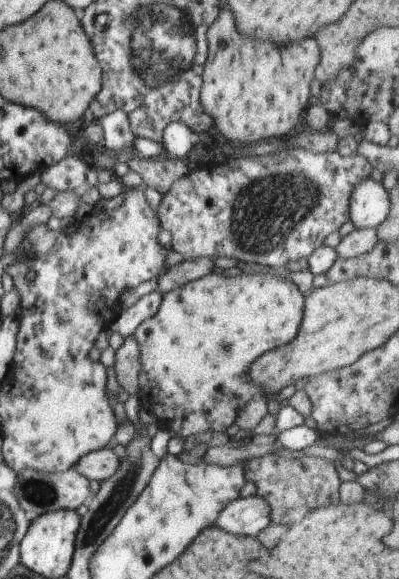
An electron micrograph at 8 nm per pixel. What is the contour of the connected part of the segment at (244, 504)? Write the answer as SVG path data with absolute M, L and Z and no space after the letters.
M257 494L234 499L218 515L214 525L229 533L256 537L270 523L270 505Z

